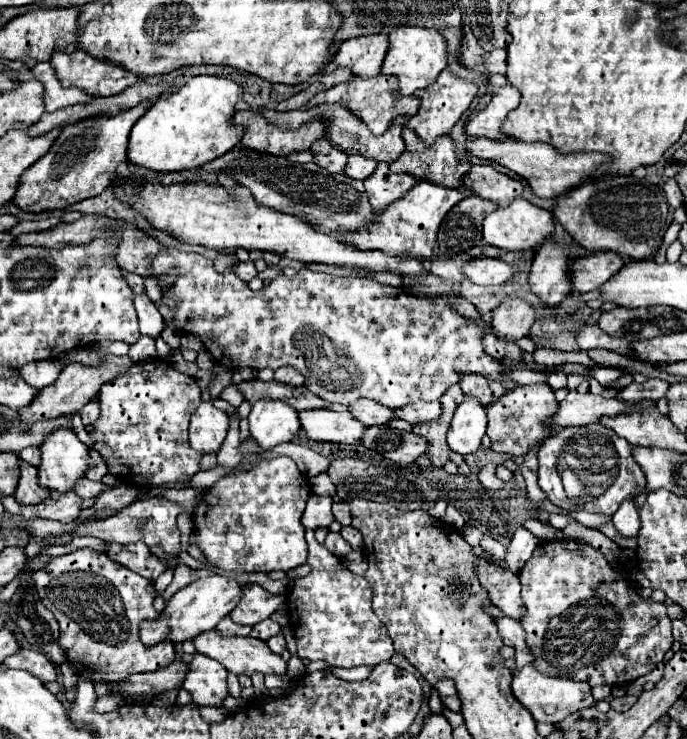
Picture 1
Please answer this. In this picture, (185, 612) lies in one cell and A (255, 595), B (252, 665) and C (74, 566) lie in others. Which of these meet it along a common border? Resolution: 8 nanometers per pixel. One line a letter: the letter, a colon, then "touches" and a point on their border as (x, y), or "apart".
A: touches (238, 602)
B: touches (203, 632)
C: touches (151, 644)

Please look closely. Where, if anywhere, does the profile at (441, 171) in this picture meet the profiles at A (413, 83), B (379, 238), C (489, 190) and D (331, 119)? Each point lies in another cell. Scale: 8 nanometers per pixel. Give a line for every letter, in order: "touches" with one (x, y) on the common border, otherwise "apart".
A: apart
B: touches (440, 184)
C: touches (465, 174)
D: touches (404, 146)

